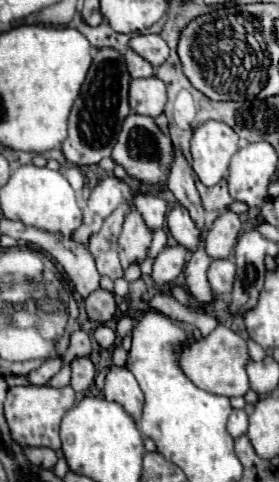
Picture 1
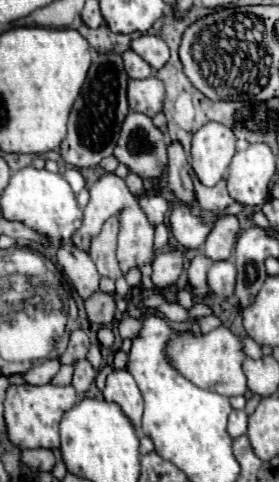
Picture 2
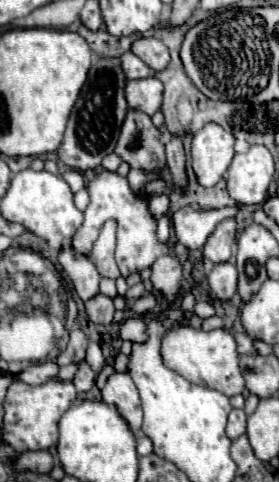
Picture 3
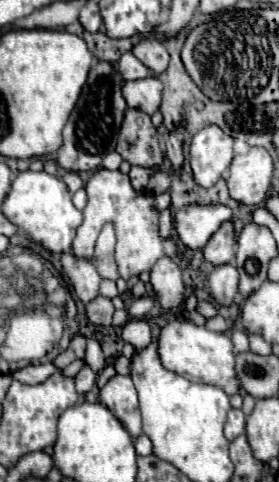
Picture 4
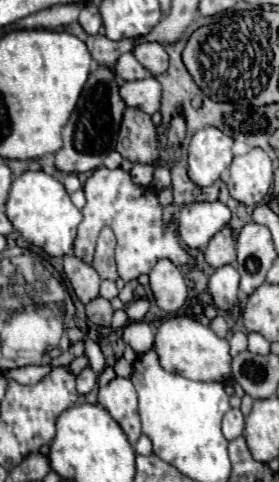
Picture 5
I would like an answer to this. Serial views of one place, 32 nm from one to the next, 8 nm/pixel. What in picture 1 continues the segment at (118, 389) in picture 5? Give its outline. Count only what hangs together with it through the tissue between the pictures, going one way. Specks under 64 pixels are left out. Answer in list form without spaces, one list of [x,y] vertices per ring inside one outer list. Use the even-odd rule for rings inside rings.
[[[110,366],[106,374],[106,386],[104,386],[104,398],[114,400],[124,406],[124,410],[138,420],[142,416],[142,404],[144,396],[142,390],[132,376],[132,372],[126,366]]]

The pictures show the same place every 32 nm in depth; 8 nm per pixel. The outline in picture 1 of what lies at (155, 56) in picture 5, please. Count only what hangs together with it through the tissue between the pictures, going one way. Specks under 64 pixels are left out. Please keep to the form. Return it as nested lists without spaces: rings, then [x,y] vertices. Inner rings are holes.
[[[138,34],[132,36],[128,46],[146,58],[152,66],[160,66],[168,58],[168,44],[162,40],[160,34]]]

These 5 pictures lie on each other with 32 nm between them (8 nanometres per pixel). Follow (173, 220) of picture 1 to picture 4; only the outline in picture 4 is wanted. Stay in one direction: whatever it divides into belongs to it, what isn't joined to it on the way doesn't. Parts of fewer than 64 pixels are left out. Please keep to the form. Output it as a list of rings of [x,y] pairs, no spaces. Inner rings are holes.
[[[184,206],[174,214],[174,228],[180,242],[198,250],[204,248],[208,238],[218,230],[218,226],[232,218],[232,210],[228,206]]]

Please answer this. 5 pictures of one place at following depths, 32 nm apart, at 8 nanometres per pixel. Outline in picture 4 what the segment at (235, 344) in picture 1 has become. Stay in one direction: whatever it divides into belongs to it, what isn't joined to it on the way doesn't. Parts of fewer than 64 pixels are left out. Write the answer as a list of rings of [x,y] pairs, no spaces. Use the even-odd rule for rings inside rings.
[[[172,318],[160,334],[160,358],[164,368],[184,376],[186,380],[198,384],[212,384],[222,388],[228,396],[238,394],[240,378],[236,376],[236,356],[230,334],[226,332],[210,332],[204,326],[196,326],[186,318]]]

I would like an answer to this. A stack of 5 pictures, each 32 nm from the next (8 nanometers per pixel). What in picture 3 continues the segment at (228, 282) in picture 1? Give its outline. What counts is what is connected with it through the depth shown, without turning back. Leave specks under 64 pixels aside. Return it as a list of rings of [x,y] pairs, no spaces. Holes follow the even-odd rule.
[[[232,262],[214,264],[212,270],[208,272],[206,280],[208,280],[210,292],[220,300],[230,300],[236,294],[238,272],[236,272],[236,266]]]

